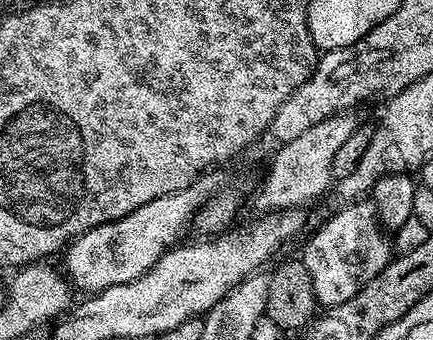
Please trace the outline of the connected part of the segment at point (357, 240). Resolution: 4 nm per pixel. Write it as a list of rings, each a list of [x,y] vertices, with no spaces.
[[[363,197],[353,202],[345,202],[341,207],[341,211],[334,212],[309,237],[308,244],[305,245],[304,252],[302,252],[306,273],[310,273],[310,282],[314,284],[314,297],[317,304],[324,309],[342,305],[342,301],[350,301],[350,297],[354,297],[354,293],[358,293],[358,289],[362,289],[370,281],[374,281],[374,277],[378,277],[378,273],[382,273],[382,269],[386,269],[386,265],[391,263],[394,258],[392,243],[388,240],[391,239],[389,232],[385,231],[384,226],[380,224],[380,218],[371,198]]]

